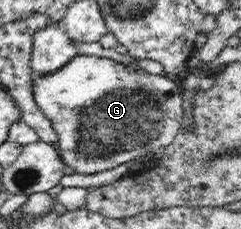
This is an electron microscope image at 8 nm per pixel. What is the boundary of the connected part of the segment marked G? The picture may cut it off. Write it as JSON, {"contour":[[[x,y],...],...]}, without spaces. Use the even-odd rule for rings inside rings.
{"contour":[[[77,54],[60,69],[54,69],[54,73],[35,73],[32,93],[38,110],[56,130],[54,148],[58,150],[64,165],[72,168],[73,173],[92,175],[128,163],[130,159],[141,155],[158,154],[174,141],[183,116],[182,97],[178,97],[178,89],[162,93],[158,85],[162,85],[162,77],[149,77],[136,63],[116,61],[99,55]]]}

